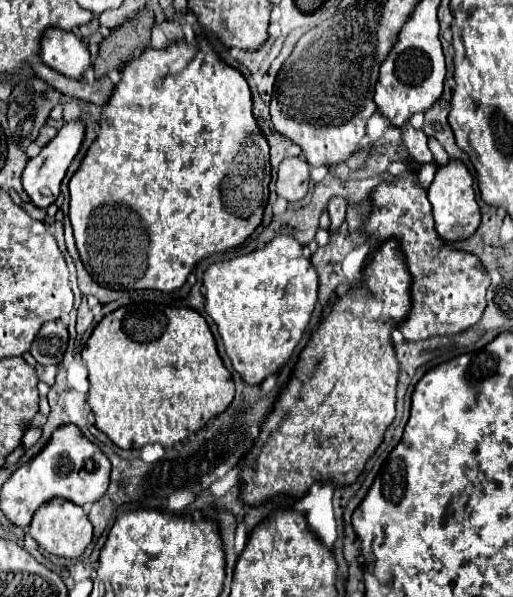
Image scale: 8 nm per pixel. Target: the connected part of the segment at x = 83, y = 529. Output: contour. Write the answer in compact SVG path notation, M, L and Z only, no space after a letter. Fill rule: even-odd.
M53 498L33 514L29 534L49 554L63 556L63 558L79 558L93 538L93 524L89 522L89 518L81 506L77 506L65 498Z

